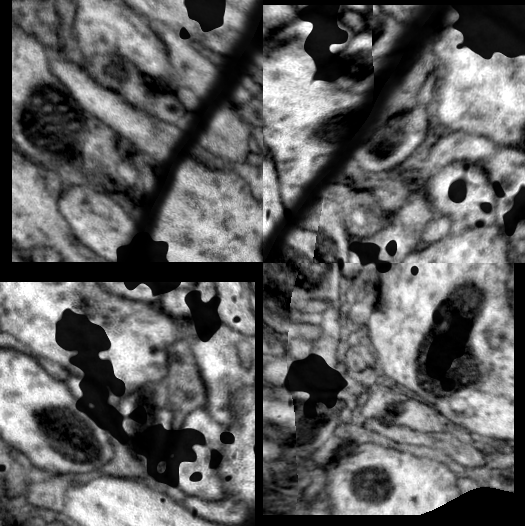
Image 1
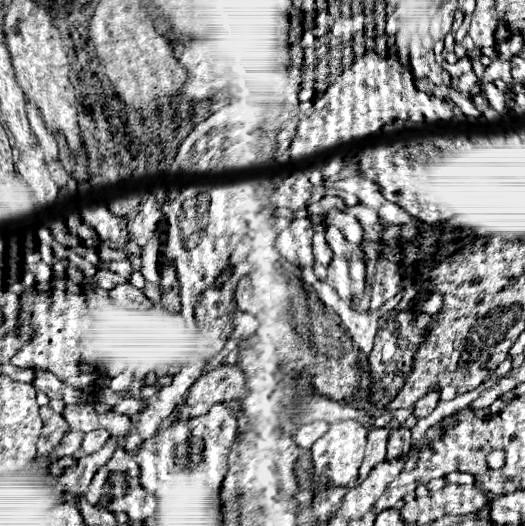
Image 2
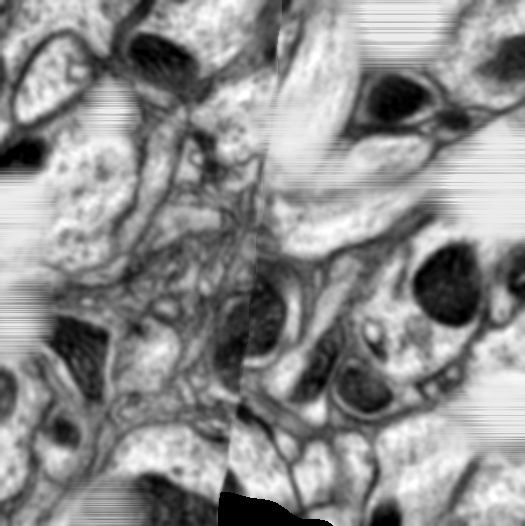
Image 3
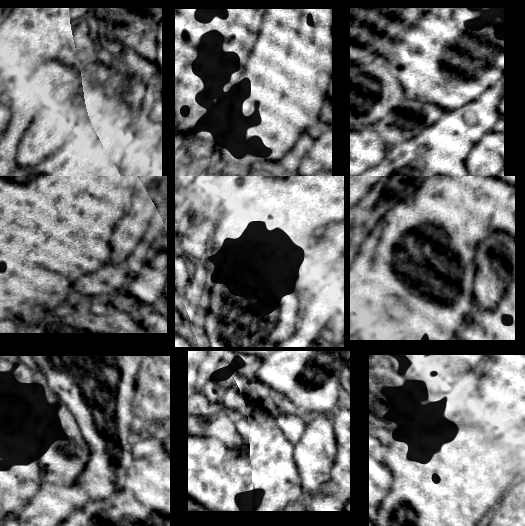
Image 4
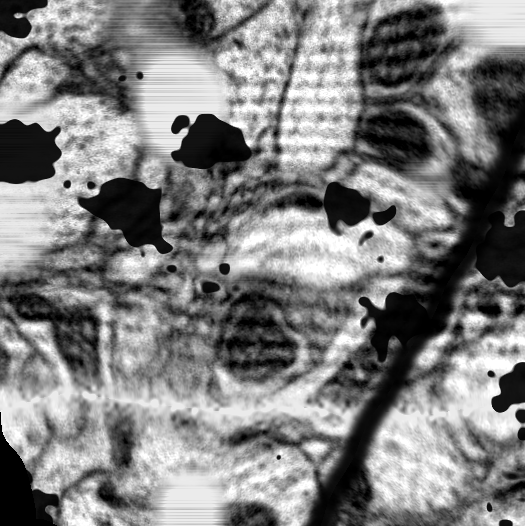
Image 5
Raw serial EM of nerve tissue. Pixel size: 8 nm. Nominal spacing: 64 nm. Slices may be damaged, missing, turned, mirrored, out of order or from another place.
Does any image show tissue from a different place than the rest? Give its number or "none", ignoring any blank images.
2

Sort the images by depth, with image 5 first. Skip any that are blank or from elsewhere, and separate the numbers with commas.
5, 4, 3, 1

